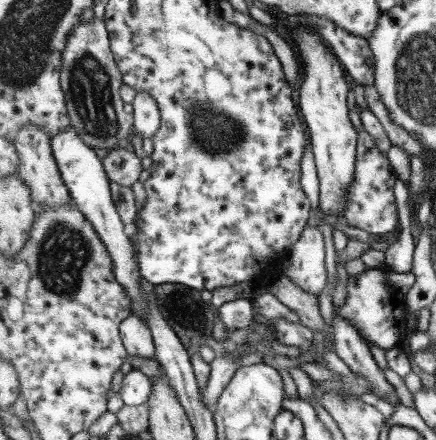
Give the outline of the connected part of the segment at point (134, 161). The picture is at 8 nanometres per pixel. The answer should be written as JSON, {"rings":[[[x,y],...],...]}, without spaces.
{"rings":[[[116,147],[110,149],[103,164],[111,181],[121,185],[134,187],[139,183],[139,177],[143,173],[141,157],[134,150]]]}

